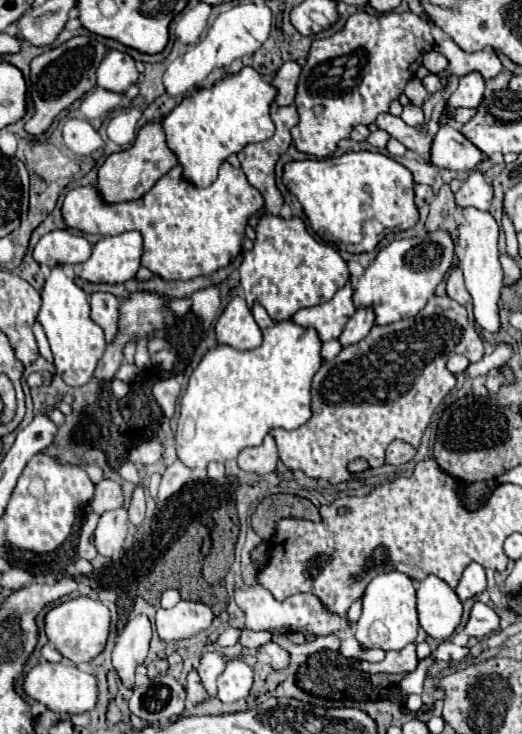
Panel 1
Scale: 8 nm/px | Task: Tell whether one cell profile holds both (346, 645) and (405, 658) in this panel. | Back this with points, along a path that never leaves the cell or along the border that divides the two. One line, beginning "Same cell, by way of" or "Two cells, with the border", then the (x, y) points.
Two cells, with the border (380, 658), (385, 656), (385, 652)

